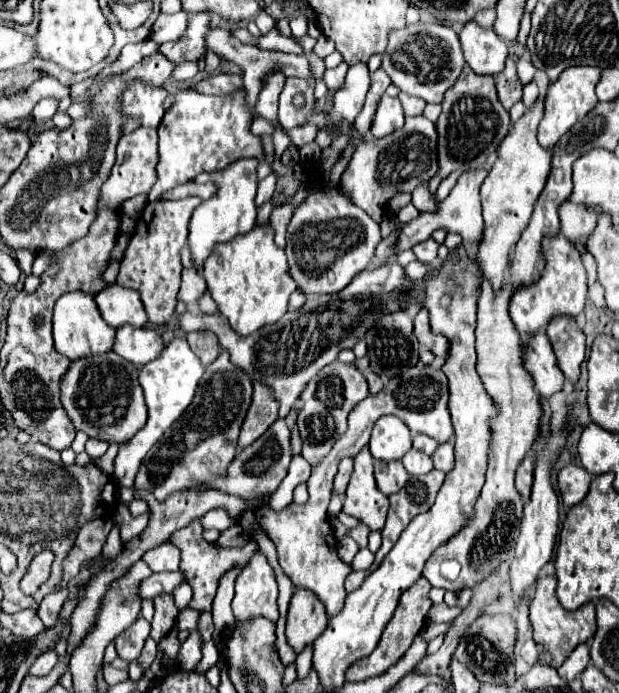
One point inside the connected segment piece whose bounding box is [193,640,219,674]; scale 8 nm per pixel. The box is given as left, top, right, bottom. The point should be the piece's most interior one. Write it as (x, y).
(210, 653)

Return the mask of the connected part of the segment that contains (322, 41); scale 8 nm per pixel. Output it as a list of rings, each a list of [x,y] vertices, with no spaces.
[[[321,36],[319,40],[317,40],[317,44],[315,44],[315,52],[321,56],[321,58],[325,58],[327,54],[331,54],[331,52],[335,52],[335,44],[329,40],[329,38],[325,38],[325,36]]]

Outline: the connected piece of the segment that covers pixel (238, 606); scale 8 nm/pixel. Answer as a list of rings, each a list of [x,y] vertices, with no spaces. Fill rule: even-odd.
[[[257,552],[249,566],[241,570],[235,580],[233,614],[237,620],[251,620],[265,616],[269,620],[279,618],[277,610],[277,582],[267,558]]]

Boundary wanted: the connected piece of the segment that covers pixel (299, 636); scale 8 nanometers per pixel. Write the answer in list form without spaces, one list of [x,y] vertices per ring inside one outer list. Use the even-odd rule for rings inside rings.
[[[297,588],[289,612],[287,612],[287,642],[295,650],[295,654],[301,654],[305,646],[313,644],[319,634],[323,634],[327,626],[327,614],[323,602],[315,598],[315,594]]]

